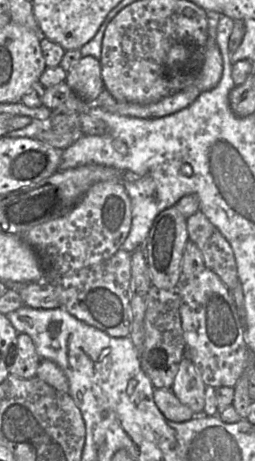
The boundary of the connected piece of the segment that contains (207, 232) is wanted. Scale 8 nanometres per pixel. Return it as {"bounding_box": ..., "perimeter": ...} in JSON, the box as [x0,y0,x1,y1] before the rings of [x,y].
{"bounding_box":[186,210,239,290],"perimeter":[[[200,210],[186,218],[186,224],[188,240],[201,251],[205,267],[217,274],[228,290],[233,290],[239,278],[228,241]]]}

